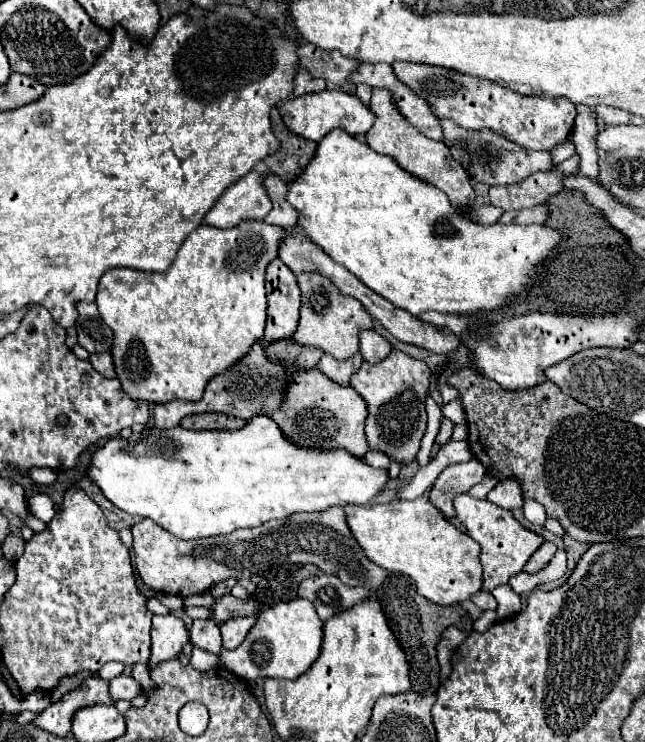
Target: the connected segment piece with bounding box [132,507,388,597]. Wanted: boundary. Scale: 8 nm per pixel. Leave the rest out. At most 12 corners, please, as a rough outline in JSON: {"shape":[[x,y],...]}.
{"shape":[[344,507],[178,539],[132,527],[142,581],[180,597],[274,565],[376,591]]}

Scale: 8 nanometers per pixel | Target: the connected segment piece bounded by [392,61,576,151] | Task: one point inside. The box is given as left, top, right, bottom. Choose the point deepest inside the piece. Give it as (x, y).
(533, 123)

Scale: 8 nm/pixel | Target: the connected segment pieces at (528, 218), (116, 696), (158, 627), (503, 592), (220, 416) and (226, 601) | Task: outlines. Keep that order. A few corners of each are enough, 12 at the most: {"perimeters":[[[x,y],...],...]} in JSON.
{"perimeters":[[[544,205],[532,209],[502,213],[498,223],[534,225],[544,223],[548,209]],[[120,675],[110,681],[110,697],[132,701],[142,693],[132,675]],[[152,617],[148,667],[176,657],[190,637],[182,619]],[[510,585],[492,591],[498,601],[498,619],[520,613],[520,597]],[[224,413],[188,415],[184,429],[240,429],[244,419]],[[224,595],[212,607],[212,621],[256,615],[260,605]]]}

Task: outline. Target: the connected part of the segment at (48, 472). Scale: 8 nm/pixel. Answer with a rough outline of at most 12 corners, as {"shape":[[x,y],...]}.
{"shape":[[30,469],[28,477],[40,485],[56,481],[54,469]]}

